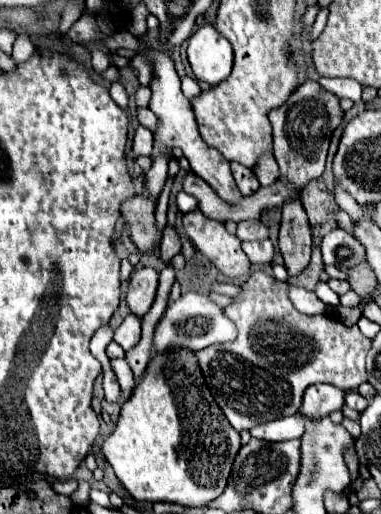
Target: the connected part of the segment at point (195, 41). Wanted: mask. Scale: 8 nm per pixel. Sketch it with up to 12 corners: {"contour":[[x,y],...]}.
{"contour":[[212,24],[188,40],[198,80],[216,86],[230,76],[232,46]]}

